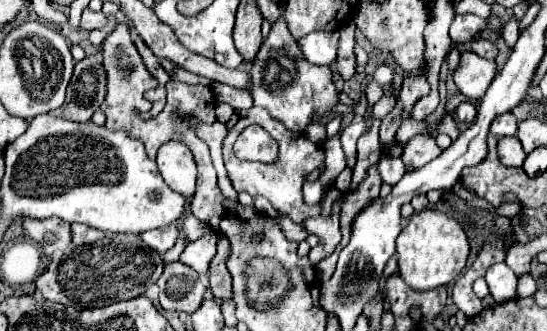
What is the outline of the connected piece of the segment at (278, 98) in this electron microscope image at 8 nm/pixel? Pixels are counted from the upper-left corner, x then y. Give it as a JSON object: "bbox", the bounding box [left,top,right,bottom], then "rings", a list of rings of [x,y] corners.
{"bbox":[249,16,339,134],"rings":[[[279,16],[279,20],[271,24],[271,32],[263,40],[249,76],[253,104],[269,110],[273,118],[279,118],[291,132],[297,134],[311,122],[327,116],[339,104],[339,92],[333,84],[331,68],[307,64],[307,60],[303,60],[303,52],[299,52],[299,44],[291,36],[285,16]]]}

